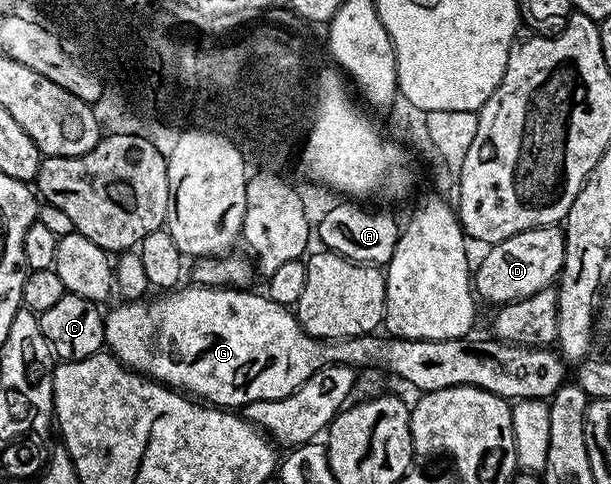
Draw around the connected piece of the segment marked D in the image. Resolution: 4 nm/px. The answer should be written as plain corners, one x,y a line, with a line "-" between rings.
560,225
536,226
530,230
519,232
502,242
492,243
489,250
481,258
481,263
475,266
475,290
492,304
504,304
507,302
519,302
521,299
531,296
535,292
552,287
558,274
563,268
563,256
565,255
565,232

